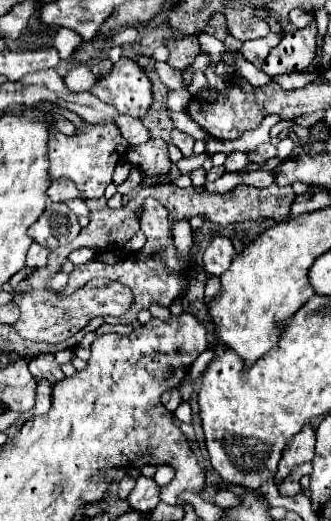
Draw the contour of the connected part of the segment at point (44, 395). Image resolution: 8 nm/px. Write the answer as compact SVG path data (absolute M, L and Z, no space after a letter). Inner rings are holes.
M38 380L38 386L36 386L36 406L34 406L32 412L36 416L46 416L50 408L52 408L52 384L48 380Z

